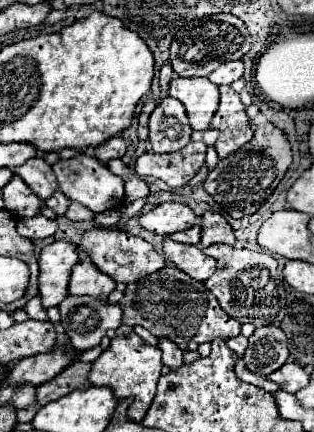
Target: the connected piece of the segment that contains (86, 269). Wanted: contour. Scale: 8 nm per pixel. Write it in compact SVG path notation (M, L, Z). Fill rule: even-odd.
M81 259L73 271L69 281L69 295L89 295L93 299L107 299L115 289L115 281L105 273L97 273L91 259Z

